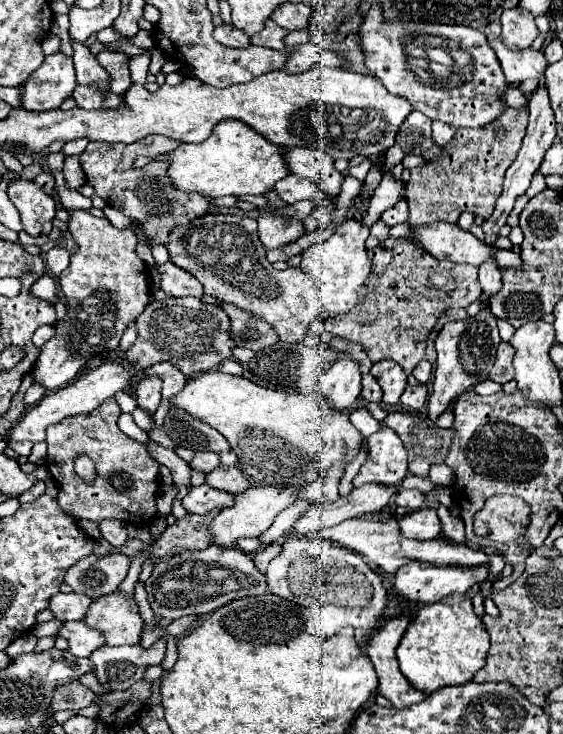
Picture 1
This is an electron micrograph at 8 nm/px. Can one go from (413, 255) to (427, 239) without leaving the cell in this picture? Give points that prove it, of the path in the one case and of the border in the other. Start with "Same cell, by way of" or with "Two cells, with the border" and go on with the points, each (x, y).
Two cells, with the border (389, 236), (396, 239), (413, 240), (426, 253), (429, 253), (436, 259), (450, 260), (456, 265), (473, 265), (478, 267)

